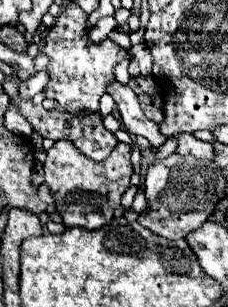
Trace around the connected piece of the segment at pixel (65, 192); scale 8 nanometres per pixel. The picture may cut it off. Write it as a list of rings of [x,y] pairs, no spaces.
[[[54,142],[54,146],[46,152],[44,174],[64,226],[96,230],[112,220],[114,210],[120,208],[122,194],[130,188],[130,146],[120,142],[104,162],[92,162],[90,158],[84,158],[84,154],[80,154],[70,142]]]

